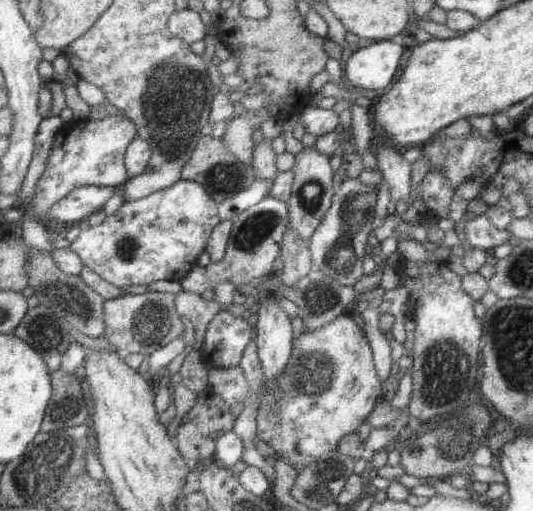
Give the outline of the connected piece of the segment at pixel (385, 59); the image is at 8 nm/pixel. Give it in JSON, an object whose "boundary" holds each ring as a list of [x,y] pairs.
{"boundary":[[[389,40],[373,42],[367,48],[354,50],[345,62],[345,78],[356,87],[369,89],[372,94],[373,90],[377,90],[377,88],[381,88],[384,91],[389,87],[389,82],[391,82],[397,66],[399,66],[402,51],[399,44],[393,44]]]}

